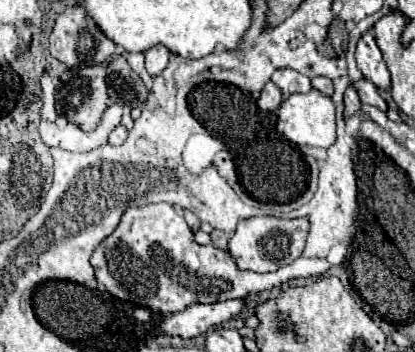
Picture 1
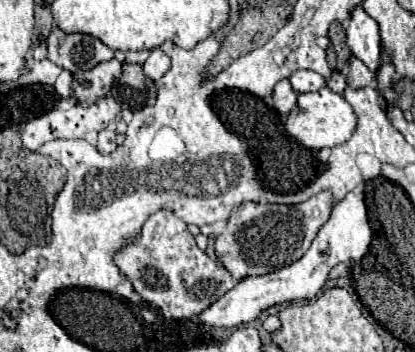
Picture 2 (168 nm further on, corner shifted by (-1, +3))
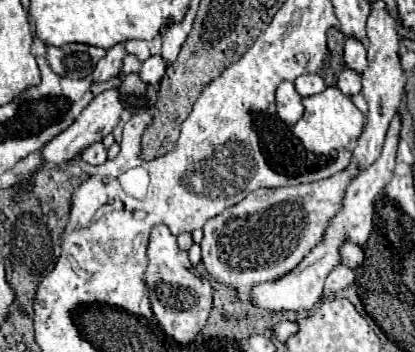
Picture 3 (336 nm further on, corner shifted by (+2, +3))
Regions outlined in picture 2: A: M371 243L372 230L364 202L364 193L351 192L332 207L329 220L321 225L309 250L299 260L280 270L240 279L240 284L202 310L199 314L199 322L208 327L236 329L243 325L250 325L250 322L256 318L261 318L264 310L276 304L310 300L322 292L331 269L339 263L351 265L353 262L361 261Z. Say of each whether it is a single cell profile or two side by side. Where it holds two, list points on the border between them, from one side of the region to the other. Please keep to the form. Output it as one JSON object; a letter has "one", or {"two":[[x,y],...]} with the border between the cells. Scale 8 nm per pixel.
{"A":"one"}

